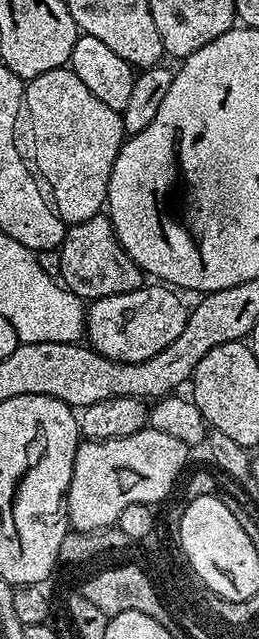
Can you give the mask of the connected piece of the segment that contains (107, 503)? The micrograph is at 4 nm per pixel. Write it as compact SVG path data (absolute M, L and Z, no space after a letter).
M149 428L136 432L132 436L120 436L103 442L89 440L79 441L76 460L72 468L72 480L66 497L66 517L75 531L97 531L113 527L117 523L120 512L128 508L128 504L144 504L154 506L161 498L170 494L178 473L186 466L187 443L172 436L168 432Z

